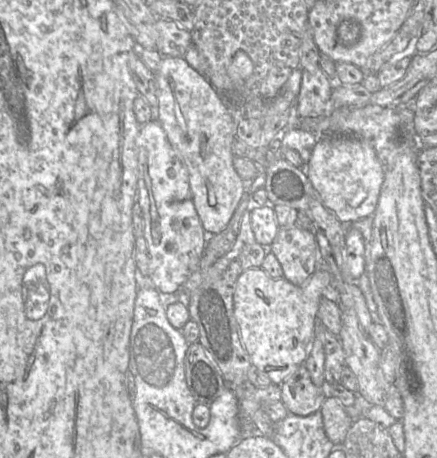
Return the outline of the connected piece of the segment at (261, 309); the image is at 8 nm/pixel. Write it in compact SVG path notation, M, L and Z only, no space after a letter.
M262 267L248 268L238 277L233 294L233 308L240 342L248 353L252 365L265 373L273 384L282 384L307 358L316 334L319 301L330 293L330 282L331 276L324 269L317 269L301 285L295 285L283 276L273 278Z

